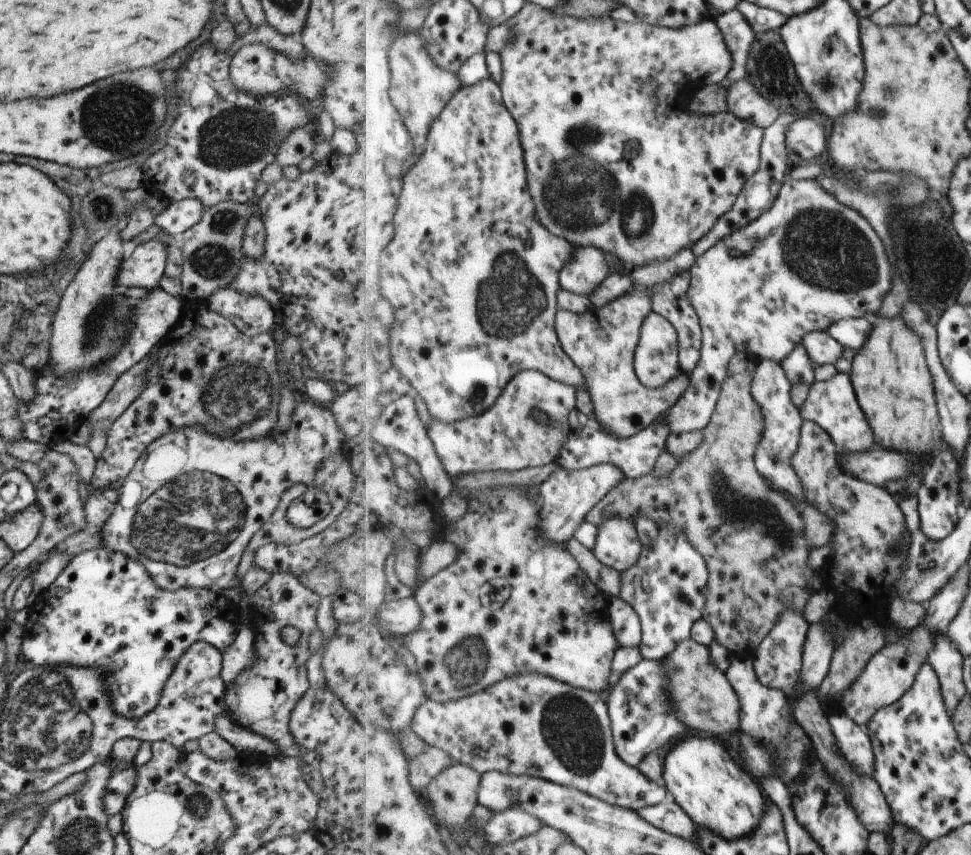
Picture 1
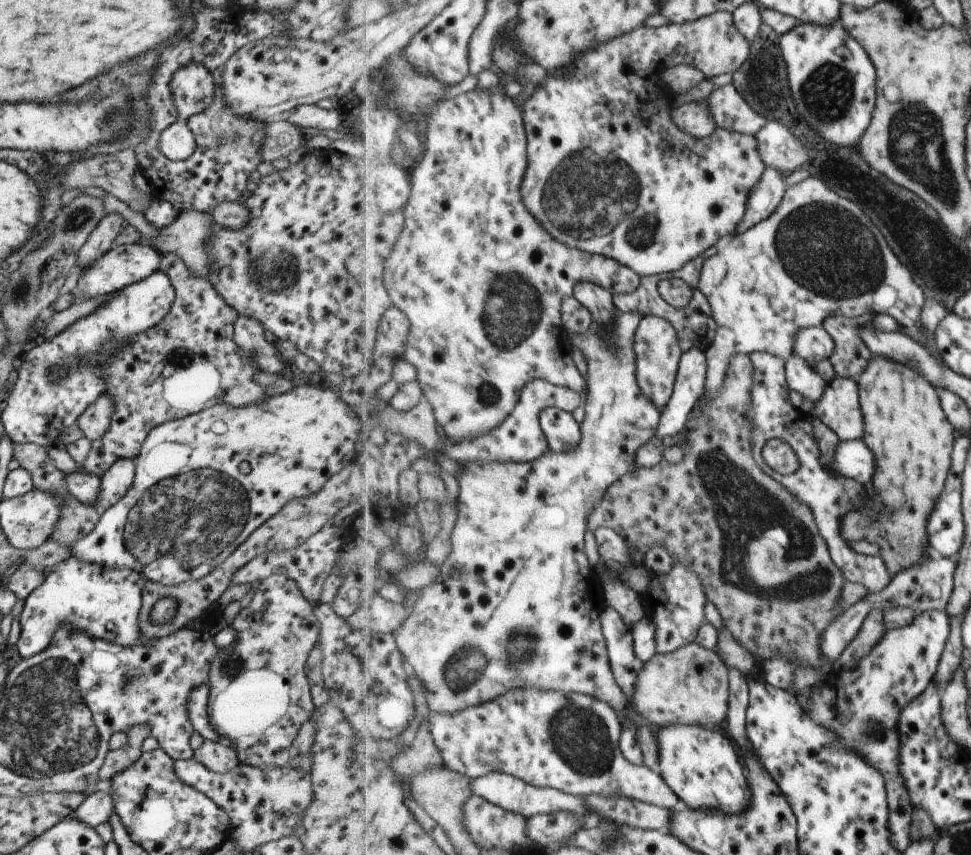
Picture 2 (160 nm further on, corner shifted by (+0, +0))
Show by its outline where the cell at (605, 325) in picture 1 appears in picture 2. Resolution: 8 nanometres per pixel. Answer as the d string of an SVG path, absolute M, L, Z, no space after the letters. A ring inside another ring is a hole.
M641 312L618 313L607 331L602 332L602 336L585 332L585 334L568 333L568 339L572 348L579 348L588 362L588 396L585 398L586 416L580 424L582 430L582 440L575 452L547 452L543 458L533 462L517 462L501 464L501 462L491 464L462 464L463 472L458 477L461 494L457 502L459 517L457 524L451 534L453 552L446 564L440 569L440 575L434 582L421 590L421 598L417 600L415 609L407 622L400 630L393 633L397 646L404 656L404 660L414 668L416 676L424 685L424 695L428 708L432 712L440 714L455 714L455 712L465 711L465 708L477 707L491 700L496 700L499 696L505 695L511 688L541 688L544 690L559 690L560 692L575 692L589 694L597 700L607 702L619 714L627 709L629 699L621 686L617 684L609 654L607 654L607 640L603 636L603 626L601 626L601 614L606 609L606 601L603 590L603 580L600 574L594 569L585 554L585 536L589 529L589 516L601 505L601 502L608 495L610 487L622 480L635 469L637 450L643 448L653 436L657 436L657 428L661 421L660 409L641 391L637 379L637 352L636 334L639 331L643 320Z

